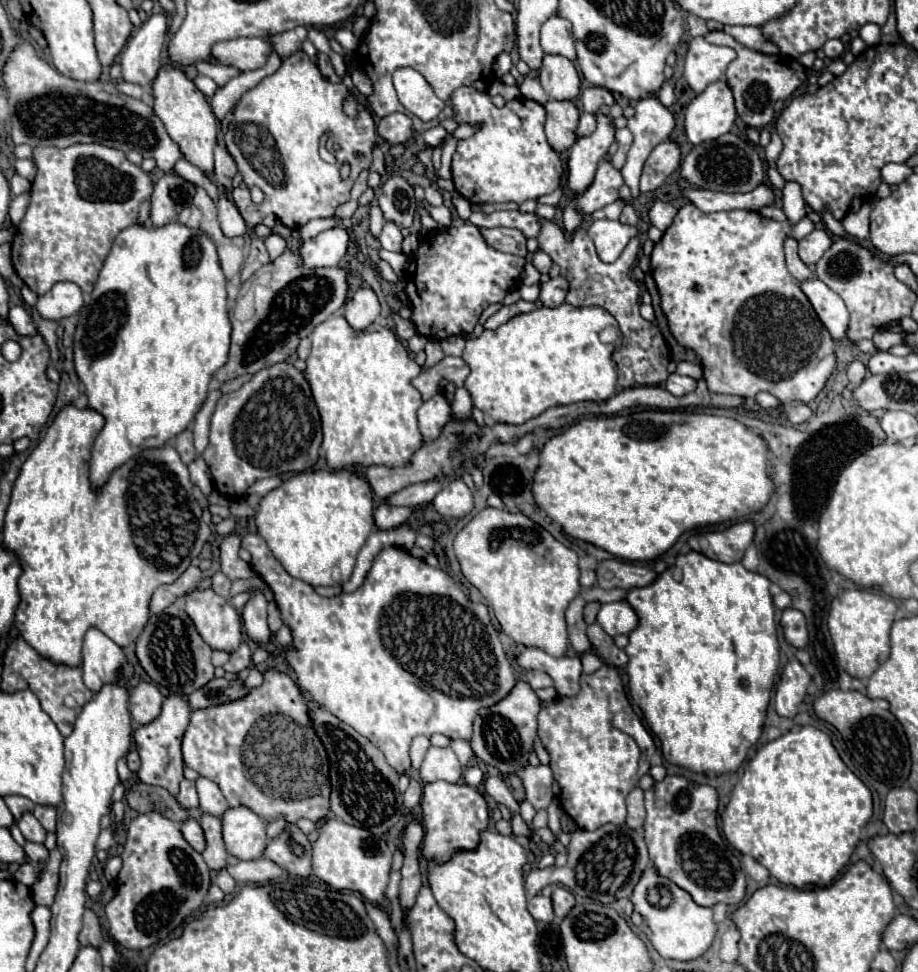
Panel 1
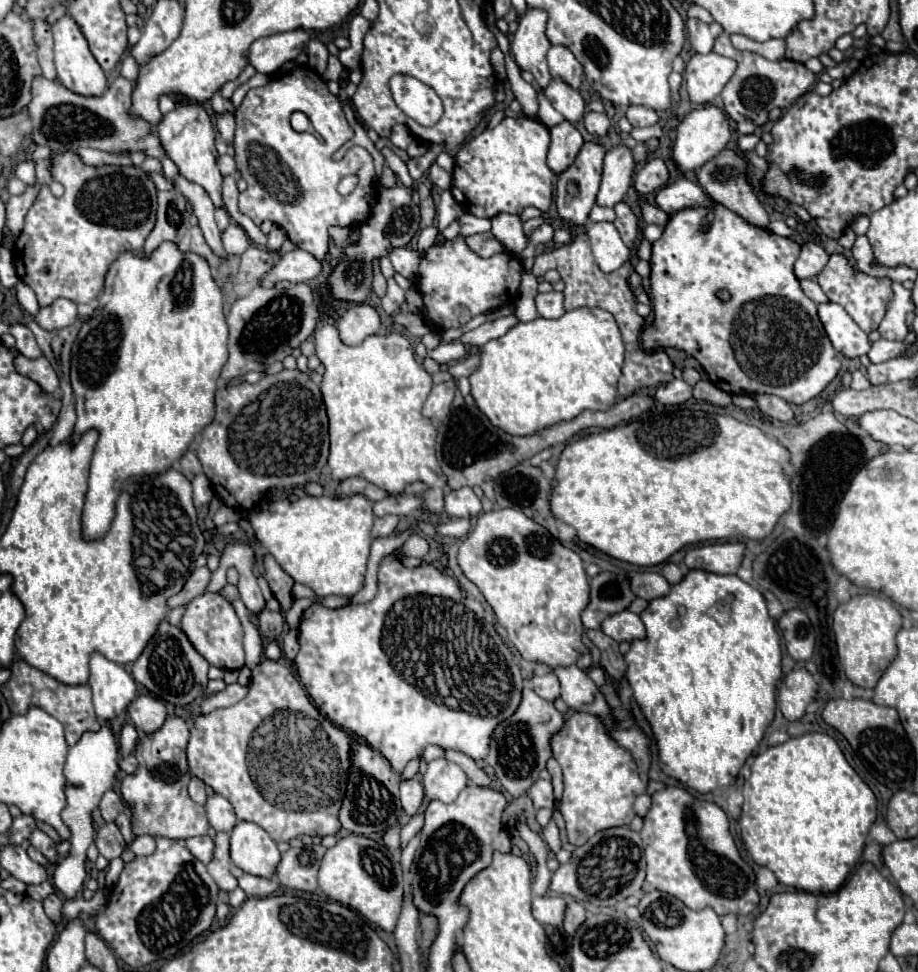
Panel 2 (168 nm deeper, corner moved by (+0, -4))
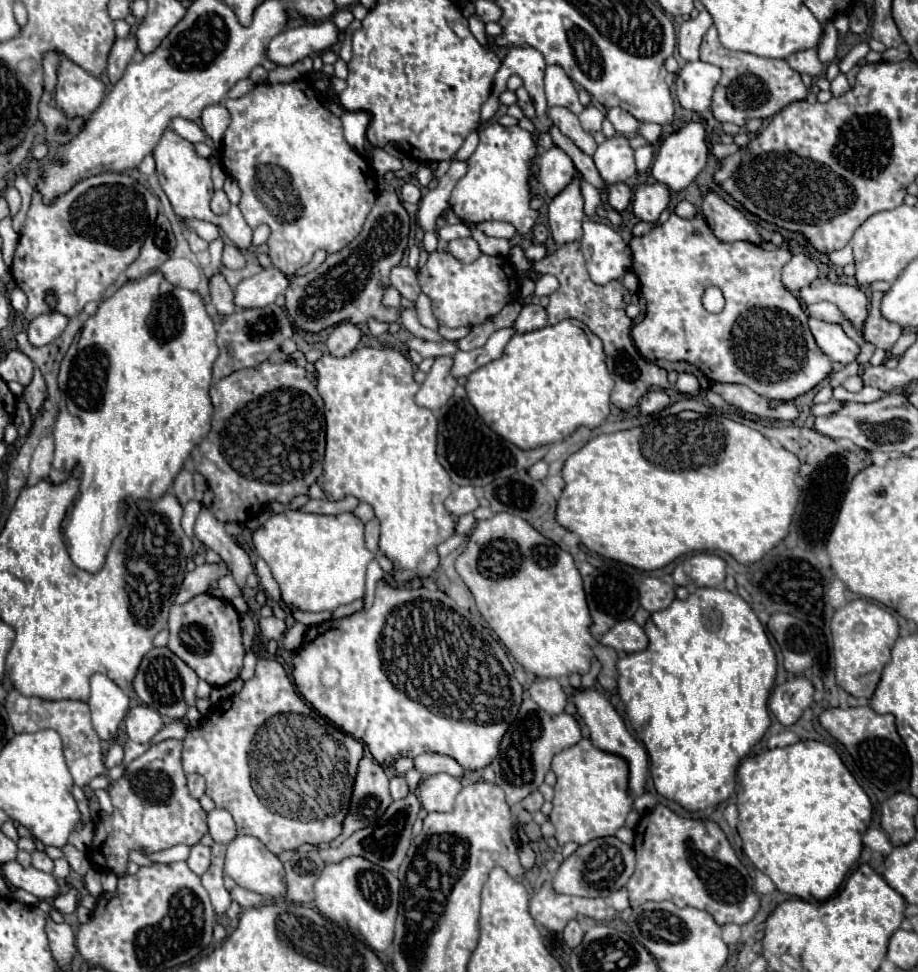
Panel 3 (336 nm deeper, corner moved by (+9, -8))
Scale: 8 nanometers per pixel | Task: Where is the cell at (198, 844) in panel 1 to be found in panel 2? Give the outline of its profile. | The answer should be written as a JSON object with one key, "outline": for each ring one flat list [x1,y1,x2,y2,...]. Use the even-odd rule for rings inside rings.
{"outline":[[194,837,194,839,186,839,186,847,188,851,202,861,204,865,208,865,214,857,214,841,210,837]]}

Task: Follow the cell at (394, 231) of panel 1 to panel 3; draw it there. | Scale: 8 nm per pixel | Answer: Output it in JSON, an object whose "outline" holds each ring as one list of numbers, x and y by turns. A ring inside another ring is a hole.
{"outline":[[403,265,393,267,391,269,391,285,409,301,417,301,417,297,421,293,415,269,411,269,411,267,403,267]]}

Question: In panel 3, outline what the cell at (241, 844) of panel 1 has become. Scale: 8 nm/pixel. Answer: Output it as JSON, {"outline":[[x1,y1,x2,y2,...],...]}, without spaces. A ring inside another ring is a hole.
{"outline":[[237,835,225,853,225,873,241,887,255,891,265,897,279,897,285,895,285,871,281,861,259,841,251,835]]}

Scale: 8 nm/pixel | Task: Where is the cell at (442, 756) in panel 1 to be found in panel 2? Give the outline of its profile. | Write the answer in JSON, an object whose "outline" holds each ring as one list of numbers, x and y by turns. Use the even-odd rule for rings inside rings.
{"outline":[[440,757,428,763,422,785,430,801,438,799,442,803,452,803,458,793,468,785,468,777,456,763]]}

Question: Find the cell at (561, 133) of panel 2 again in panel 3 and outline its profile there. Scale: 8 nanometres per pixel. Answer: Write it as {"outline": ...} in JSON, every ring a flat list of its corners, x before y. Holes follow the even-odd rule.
{"outline":[[553,145,539,159,539,183,545,187,549,197,555,197,575,175,575,165,569,155]]}

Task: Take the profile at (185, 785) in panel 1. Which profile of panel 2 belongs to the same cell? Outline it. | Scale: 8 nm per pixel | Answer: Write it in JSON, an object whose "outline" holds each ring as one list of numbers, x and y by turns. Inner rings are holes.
{"outline":[[192,777,190,785,188,785,188,791,190,791,190,797,196,803,206,803,206,785,204,785,204,781,200,781,198,777]]}

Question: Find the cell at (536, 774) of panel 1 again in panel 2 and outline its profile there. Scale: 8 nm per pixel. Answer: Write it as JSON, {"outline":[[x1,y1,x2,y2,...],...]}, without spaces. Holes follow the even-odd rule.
{"outline":[[538,779,534,783,534,787,530,787,528,797,534,801,534,807,536,809,542,809,542,807,550,807,552,809,552,805,554,805,552,783,550,781,544,781,544,779]]}

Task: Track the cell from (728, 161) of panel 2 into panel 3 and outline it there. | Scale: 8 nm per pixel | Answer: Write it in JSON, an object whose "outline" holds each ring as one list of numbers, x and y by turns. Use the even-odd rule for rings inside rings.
{"outline":[[707,191,703,199,703,215,721,241,751,241,751,243,763,243,765,239,759,235,757,227,733,205,723,201,719,193]]}

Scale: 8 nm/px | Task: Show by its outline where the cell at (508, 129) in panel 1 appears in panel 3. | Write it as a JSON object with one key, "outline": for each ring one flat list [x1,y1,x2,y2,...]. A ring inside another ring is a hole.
{"outline":[[491,123,483,127,479,131,479,145,467,159,467,173,451,193,449,203,453,213,465,223,477,225,483,221,507,221,517,227,517,233,529,233,539,217,539,211,529,207,533,199,531,179,535,177,533,155,537,155,533,137,519,125,503,127,499,123]]}

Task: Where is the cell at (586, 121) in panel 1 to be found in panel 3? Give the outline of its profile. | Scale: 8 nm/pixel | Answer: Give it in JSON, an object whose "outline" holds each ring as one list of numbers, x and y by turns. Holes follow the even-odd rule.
{"outline":[[589,105,589,107,585,107,585,111,579,115,579,121,581,121,581,127,587,131,587,133,595,133,595,131,601,131,601,123,603,123,603,113,597,109,597,107,593,107,593,105]]}

